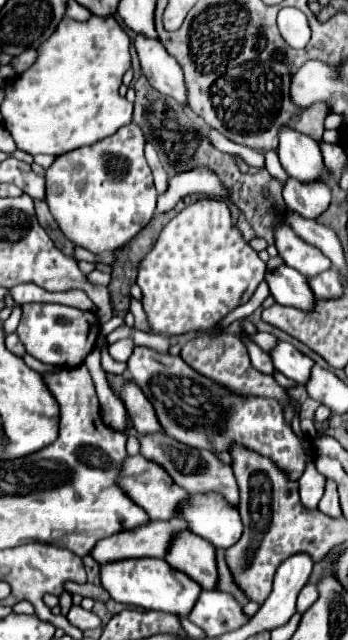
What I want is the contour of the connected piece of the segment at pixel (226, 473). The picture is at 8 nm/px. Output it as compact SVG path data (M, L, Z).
M131 429L131 435L135 435L139 439L139 445L141 445L139 453L143 457L147 457L149 461L155 461L157 465L161 465L171 475L171 479L179 487L183 487L187 493L195 495L195 493L215 491L215 493L221 493L229 503L233 503L233 505L239 503L239 489L237 489L237 483L235 483L235 477L233 477L233 469L229 465L221 463L215 453L203 451L203 449L191 449L189 445L179 443L179 441L175 441L173 437L169 437L161 431L141 435L135 429Z

